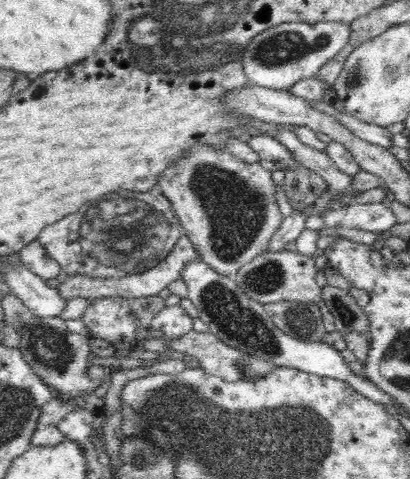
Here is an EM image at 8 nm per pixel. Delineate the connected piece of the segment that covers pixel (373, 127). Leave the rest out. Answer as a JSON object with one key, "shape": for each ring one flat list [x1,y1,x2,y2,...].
{"shape":[[324,100,323,102,305,101,307,101,311,107,315,107,315,109,319,111,329,113,329,115,333,115,333,117,339,119,339,122,343,123,343,125,347,125,347,128,351,129,351,132,355,133,357,137,372,142,373,144,384,146,385,148,391,148,391,146,394,146,393,140,391,139,393,134,387,130,387,127,357,120,357,118,352,114,349,114,345,110,339,111]]}

